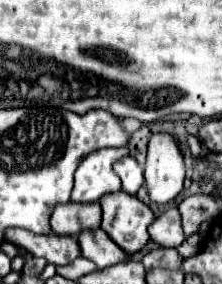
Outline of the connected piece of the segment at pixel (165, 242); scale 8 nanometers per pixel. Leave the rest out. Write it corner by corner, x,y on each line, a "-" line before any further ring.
167,207
149,227
151,239
161,247
177,247
185,241
181,229
181,213
177,207

